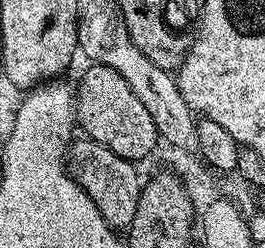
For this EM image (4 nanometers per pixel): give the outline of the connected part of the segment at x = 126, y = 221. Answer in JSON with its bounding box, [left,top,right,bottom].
[68,136,143,232]

